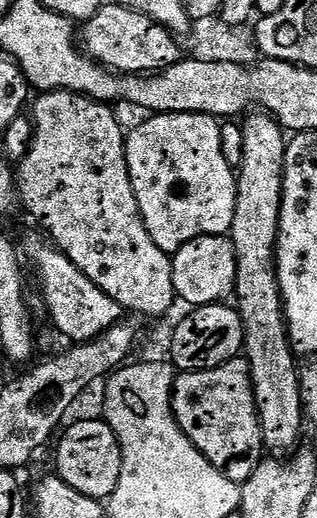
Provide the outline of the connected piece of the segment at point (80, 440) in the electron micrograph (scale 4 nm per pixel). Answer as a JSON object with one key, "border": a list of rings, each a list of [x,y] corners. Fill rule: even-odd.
{"border":[[[100,417],[80,419],[73,427],[67,427],[63,428],[60,444],[56,447],[55,474],[86,497],[101,501],[111,499],[118,477],[122,477],[122,449],[114,429]]]}

